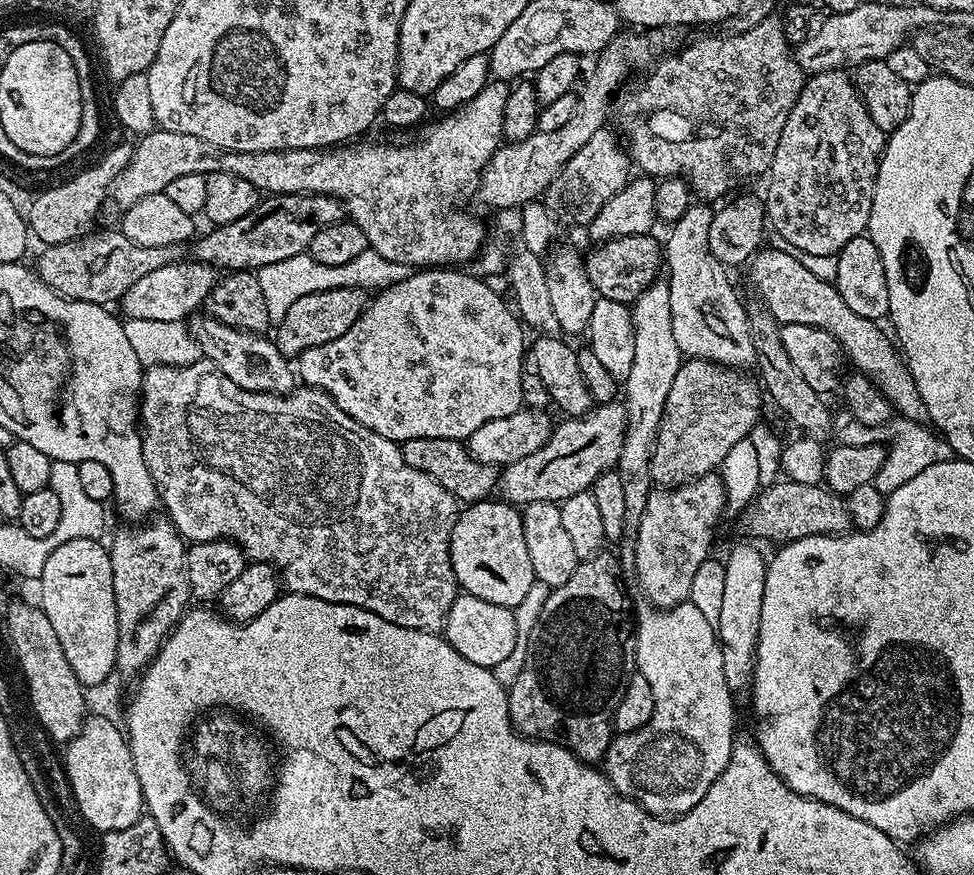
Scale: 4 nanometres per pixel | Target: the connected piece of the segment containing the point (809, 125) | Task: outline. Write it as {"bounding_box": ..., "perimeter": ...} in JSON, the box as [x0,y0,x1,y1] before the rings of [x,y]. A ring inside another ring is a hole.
{"bounding_box":[762,71,885,256],"perimeter":[[[847,71],[809,75],[802,94],[798,94],[798,102],[794,102],[794,110],[790,110],[790,118],[786,118],[786,126],[782,126],[778,150],[774,150],[772,166],[766,173],[768,197],[763,197],[762,203],[771,231],[780,234],[789,249],[804,256],[835,256],[850,238],[865,235],[885,143],[885,132],[874,126],[874,118],[870,118],[870,110],[866,110],[862,98],[856,93],[853,77]]]}

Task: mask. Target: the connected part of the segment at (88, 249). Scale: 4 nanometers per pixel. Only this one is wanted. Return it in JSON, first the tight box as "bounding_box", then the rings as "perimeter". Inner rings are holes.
{"bounding_box":[34,230,182,305],"perimeter":[[[118,230],[91,236],[68,240],[64,244],[47,245],[34,263],[34,271],[42,278],[42,282],[68,300],[115,305],[123,300],[126,290],[130,290],[134,282],[162,266],[177,263],[182,256],[181,245],[138,246]]]}

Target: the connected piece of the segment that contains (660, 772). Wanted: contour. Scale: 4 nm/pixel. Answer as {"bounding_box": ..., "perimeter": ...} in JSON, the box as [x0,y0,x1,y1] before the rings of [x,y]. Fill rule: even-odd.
{"bounding_box":[602,602,736,818],"perimeter":[[[685,602],[674,606],[673,608],[665,608],[663,610],[647,610],[634,624],[634,635],[636,637],[636,666],[639,675],[646,678],[646,682],[650,682],[650,690],[654,690],[654,714],[650,714],[650,722],[646,722],[646,726],[642,726],[633,732],[621,732],[613,735],[610,746],[606,750],[602,761],[602,771],[607,776],[608,781],[626,798],[630,798],[634,802],[638,802],[651,816],[659,816],[661,818],[675,818],[686,814],[690,810],[694,810],[694,806],[698,806],[698,802],[702,802],[702,798],[706,798],[706,790],[710,790],[710,786],[714,786],[714,782],[722,774],[722,770],[726,770],[726,766],[732,757],[732,745],[736,732],[736,708],[732,705],[734,693],[732,687],[728,685],[726,674],[722,674],[722,650],[720,649],[720,640],[716,636],[716,629],[713,621],[693,602]]]}

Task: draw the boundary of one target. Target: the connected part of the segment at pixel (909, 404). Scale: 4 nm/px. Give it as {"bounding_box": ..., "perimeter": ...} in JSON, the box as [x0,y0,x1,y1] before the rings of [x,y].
{"bounding_box":[746,246,929,424],"perimeter":[[[769,246],[761,247],[746,271],[749,282],[756,287],[756,296],[760,299],[757,301],[780,325],[805,324],[826,330],[842,349],[843,355],[845,352],[852,359],[856,367],[853,369],[867,376],[903,419],[913,420],[915,424],[929,423],[926,402],[922,402],[912,371],[908,369],[897,345],[890,336],[888,341],[887,334],[880,329],[877,321],[854,314],[854,310],[842,302],[842,294],[838,294],[833,281],[820,280],[818,275],[812,274],[795,251]]]}

